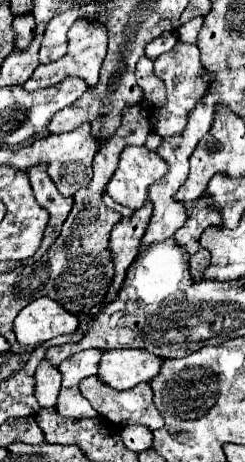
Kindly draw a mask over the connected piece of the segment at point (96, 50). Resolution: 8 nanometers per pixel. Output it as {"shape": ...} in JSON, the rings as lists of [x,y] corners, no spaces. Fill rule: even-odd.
{"shape":[[[78,20],[68,32],[68,54],[62,56],[56,62],[40,64],[34,70],[32,78],[22,86],[26,90],[38,90],[38,88],[54,86],[54,84],[62,82],[68,76],[82,78],[88,86],[94,86],[98,82],[98,78],[100,78],[100,68],[102,68],[102,62],[104,62],[104,56],[106,56],[106,46],[108,46],[108,36],[106,36],[106,28],[102,28],[102,24],[98,24],[98,22],[90,24],[86,20]]]}

